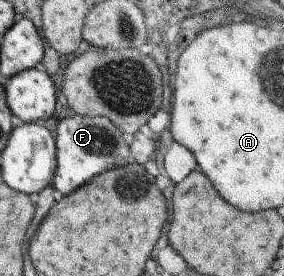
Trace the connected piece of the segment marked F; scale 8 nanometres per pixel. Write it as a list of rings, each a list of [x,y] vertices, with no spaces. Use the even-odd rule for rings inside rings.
[[[72,115],[59,117],[56,138],[57,166],[52,185],[61,192],[69,194],[87,184],[101,172],[118,169],[127,165],[130,155],[129,134],[117,128],[107,117]]]

